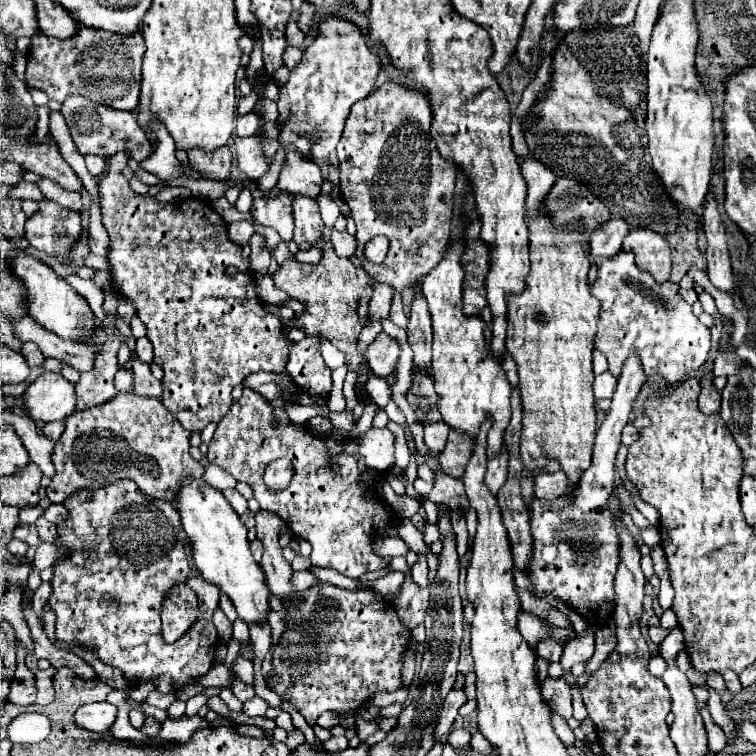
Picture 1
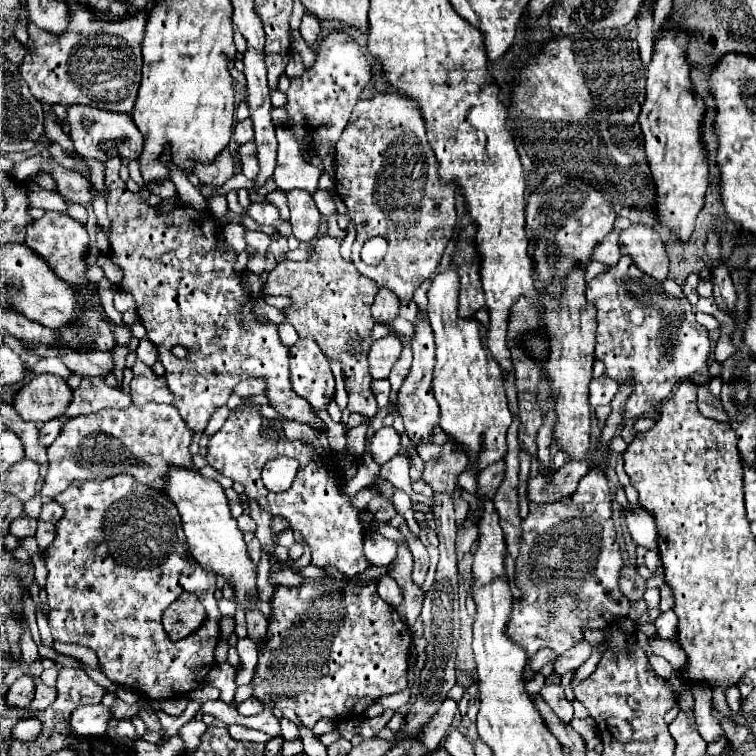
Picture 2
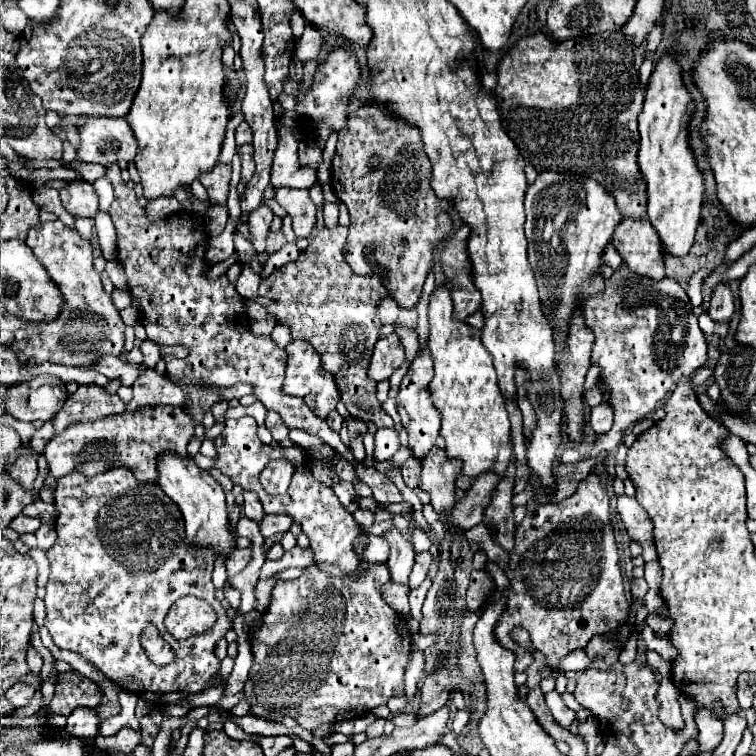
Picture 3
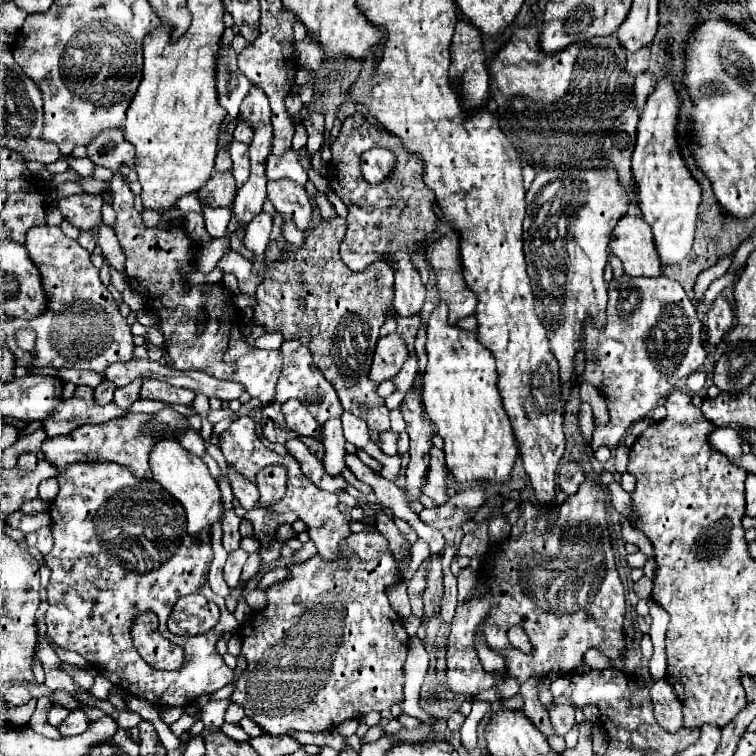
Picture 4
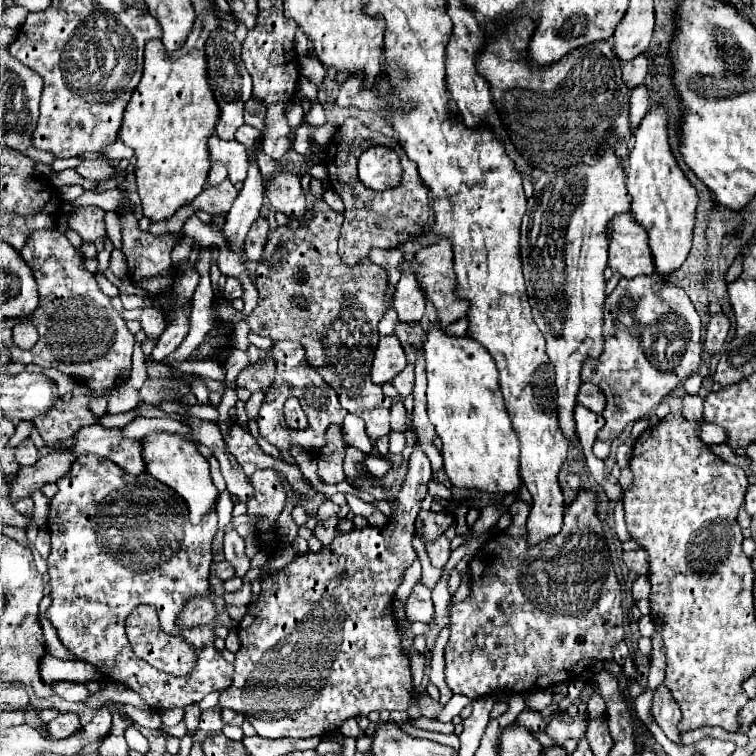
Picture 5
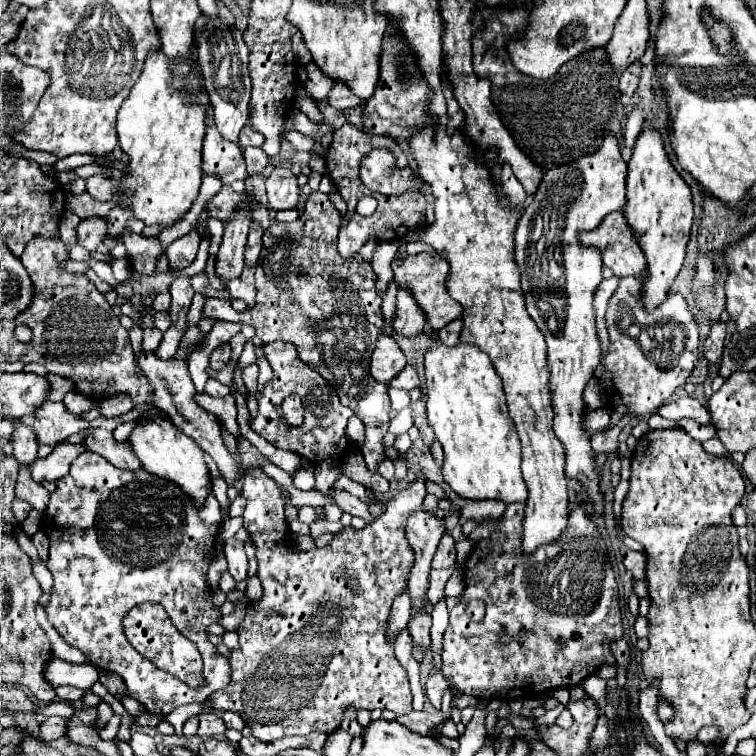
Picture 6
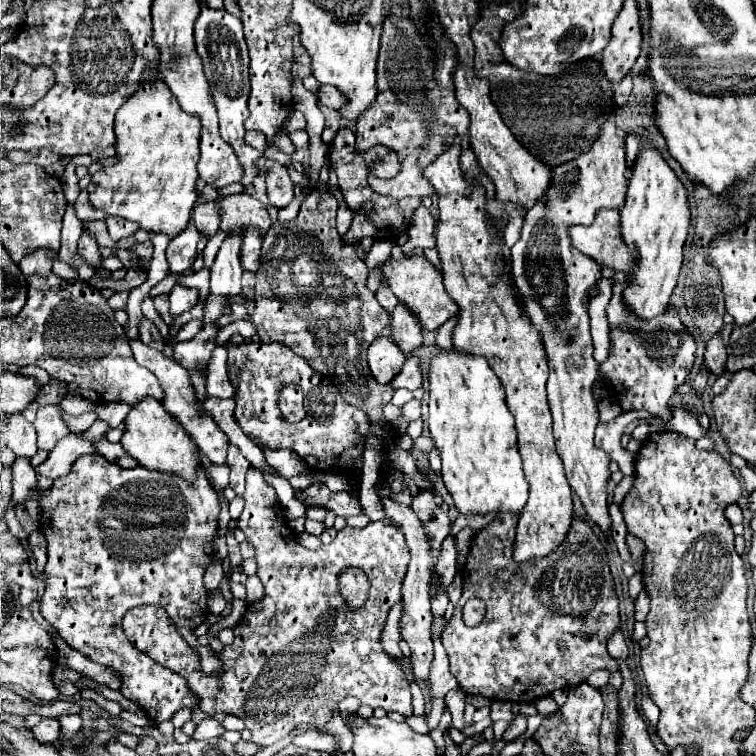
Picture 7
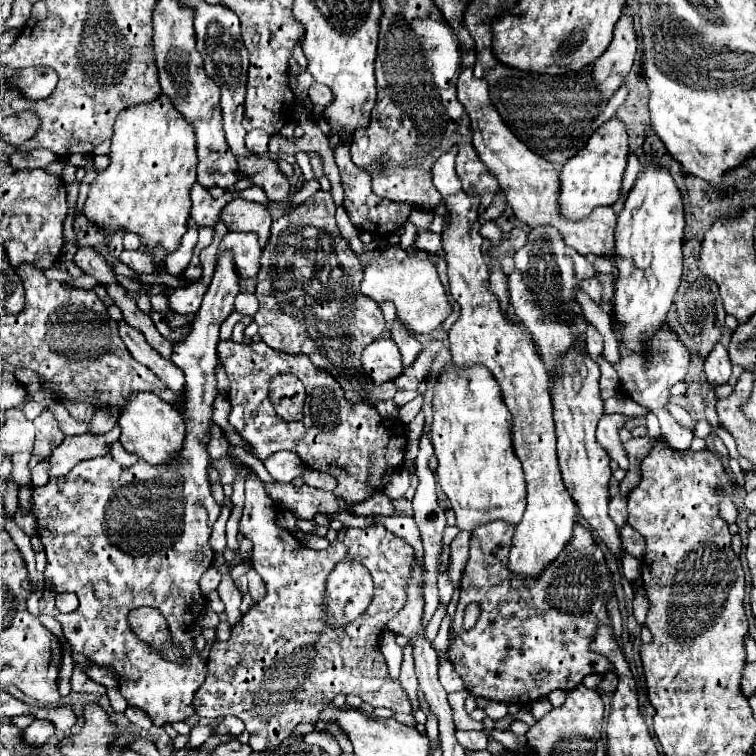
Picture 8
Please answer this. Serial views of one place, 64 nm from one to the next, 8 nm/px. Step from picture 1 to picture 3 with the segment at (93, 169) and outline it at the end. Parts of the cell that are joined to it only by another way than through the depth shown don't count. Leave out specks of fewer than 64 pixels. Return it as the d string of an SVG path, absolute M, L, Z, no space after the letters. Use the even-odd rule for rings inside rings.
M104 176L104 178L94 182L94 188L96 188L98 196L100 196L100 210L108 214L110 204L112 204L112 184L110 184L110 180Z

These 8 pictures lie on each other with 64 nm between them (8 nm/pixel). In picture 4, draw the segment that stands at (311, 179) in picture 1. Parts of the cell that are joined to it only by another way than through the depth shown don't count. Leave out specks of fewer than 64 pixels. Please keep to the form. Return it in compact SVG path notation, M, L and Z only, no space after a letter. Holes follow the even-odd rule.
M290 150L286 156L268 156L266 158L266 178L268 180L280 180L280 178L290 178L298 184L308 182L306 170L298 164L296 152Z

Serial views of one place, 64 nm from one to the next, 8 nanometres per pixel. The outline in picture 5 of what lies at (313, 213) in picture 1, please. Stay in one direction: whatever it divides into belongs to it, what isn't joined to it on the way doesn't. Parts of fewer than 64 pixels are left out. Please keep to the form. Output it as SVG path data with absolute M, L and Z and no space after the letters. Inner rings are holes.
M276 172L268 180L268 200L274 210L284 212L296 220L300 220L306 212L306 198L300 186L300 178L290 172Z

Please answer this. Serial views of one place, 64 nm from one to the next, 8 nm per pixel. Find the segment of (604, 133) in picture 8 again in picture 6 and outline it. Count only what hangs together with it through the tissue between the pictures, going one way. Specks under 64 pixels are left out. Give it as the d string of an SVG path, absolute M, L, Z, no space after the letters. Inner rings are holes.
M608 132L602 140L602 146L582 156L580 160L566 162L562 166L554 166L544 172L544 180L526 208L524 216L518 222L514 234L514 262L520 270L520 284L526 298L526 310L530 318L536 322L540 332L548 344L548 366L550 366L550 394L552 394L552 410L554 410L554 434L562 442L566 452L566 476L580 482L586 490L594 516L604 516L604 494L600 490L602 468L606 462L606 454L594 452L590 446L590 434L584 430L584 416L588 406L584 402L584 388L588 380L594 376L594 368L600 364L600 344L596 338L594 326L594 308L592 298L596 286L602 282L602 256L594 252L594 248L582 248L578 244L578 232L588 232L602 222L602 216L622 210L626 206L626 162L622 160L622 148L618 138Z

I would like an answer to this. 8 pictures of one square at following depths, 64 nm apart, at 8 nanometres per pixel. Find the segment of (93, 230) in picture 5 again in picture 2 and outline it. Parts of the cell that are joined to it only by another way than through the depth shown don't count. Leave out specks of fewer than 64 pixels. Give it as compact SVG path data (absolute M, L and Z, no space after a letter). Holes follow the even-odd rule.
M52 158L48 162L44 162L42 170L44 172L50 172L50 176L58 182L58 188L56 190L62 194L62 198L66 202L82 204L82 206L90 206L92 204L92 194L90 194L90 188L92 186L90 186L90 180L86 180L78 172L72 172L72 170L62 168Z

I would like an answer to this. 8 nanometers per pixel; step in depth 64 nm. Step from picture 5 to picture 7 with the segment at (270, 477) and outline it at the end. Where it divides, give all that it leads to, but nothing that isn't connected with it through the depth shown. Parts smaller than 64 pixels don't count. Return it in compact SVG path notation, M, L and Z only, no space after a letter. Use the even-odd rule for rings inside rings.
M250 468L246 472L246 492L244 492L244 510L238 518L238 528L246 534L246 540L256 550L258 578L266 586L266 594L260 602L248 604L244 618L234 626L234 642L224 646L220 652L214 652L224 664L224 674L206 674L202 678L200 664L194 650L178 636L172 620L158 606L136 606L124 616L124 632L128 640L146 652L152 660L170 670L182 674L188 681L190 690L198 696L198 708L206 716L214 714L234 714L244 720L246 728L252 732L252 742L260 748L274 744L276 740L288 736L298 724L316 724L324 726L334 712L334 706L346 696L356 696L362 704L372 708L384 708L388 712L398 712L412 716L412 696L410 686L404 678L404 672L398 662L390 660L382 650L380 634L386 624L388 612L392 606L402 600L402 580L410 562L410 550L400 528L390 524L390 518L382 522L370 522L366 528L342 528L336 538L318 550L308 550L300 546L292 532L288 530L282 516L278 496L272 486L266 484L260 470ZM346 566L360 566L370 580L370 598L366 606L358 612L344 612L350 626L342 630L342 606L338 606L338 572Z

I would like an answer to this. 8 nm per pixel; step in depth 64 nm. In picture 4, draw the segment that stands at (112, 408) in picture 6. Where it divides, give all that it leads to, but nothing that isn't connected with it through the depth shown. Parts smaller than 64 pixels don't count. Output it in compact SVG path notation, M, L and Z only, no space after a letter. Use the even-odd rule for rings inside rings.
M136 378L130 382L130 386L122 386L122 388L116 388L114 392L114 402L120 406L120 408L128 408L132 406L136 400L138 400L138 394L140 394L140 386L142 386L144 378Z

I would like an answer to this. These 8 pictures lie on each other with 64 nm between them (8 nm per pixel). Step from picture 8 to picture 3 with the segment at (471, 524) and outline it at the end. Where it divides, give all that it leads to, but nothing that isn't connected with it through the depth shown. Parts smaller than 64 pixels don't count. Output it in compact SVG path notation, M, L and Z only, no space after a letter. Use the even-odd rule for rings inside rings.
M446 284L434 292L428 318L428 348L434 362L434 378L426 390L432 396L432 406L440 412L440 436L446 440L446 454L452 460L462 462L462 476L476 478L488 470L504 476L512 460L510 420L502 392L496 386L492 356L480 342L482 332L452 318L450 292L446 292Z

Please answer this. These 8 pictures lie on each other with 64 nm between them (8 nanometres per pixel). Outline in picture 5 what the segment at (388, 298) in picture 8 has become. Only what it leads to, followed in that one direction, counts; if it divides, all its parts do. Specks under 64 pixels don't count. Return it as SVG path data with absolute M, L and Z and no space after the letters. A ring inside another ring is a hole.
M442 238L438 244L432 244L428 248L422 248L420 252L414 254L414 262L400 262L398 264L400 272L412 272L418 280L420 290L424 292L424 296L434 304L436 314L438 314L438 322L444 326L456 322L458 318L466 316L466 300L458 300L454 296L454 270L452 270L452 248L450 242L446 238Z

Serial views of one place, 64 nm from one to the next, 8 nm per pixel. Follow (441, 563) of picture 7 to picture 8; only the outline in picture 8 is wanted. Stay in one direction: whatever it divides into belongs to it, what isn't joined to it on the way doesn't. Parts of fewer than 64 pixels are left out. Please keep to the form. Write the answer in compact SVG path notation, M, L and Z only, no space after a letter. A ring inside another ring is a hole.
M444 570L440 574L440 578L438 578L438 594L440 594L440 604L442 606L448 606L450 604L452 592L454 592L454 588L452 588L452 584L448 580L448 570Z

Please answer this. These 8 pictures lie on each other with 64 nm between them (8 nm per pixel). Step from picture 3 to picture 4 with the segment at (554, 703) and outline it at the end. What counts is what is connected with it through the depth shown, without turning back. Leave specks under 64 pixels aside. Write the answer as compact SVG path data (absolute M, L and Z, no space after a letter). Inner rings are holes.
M548 706L550 710L550 722L554 726L556 736L564 736L574 724L576 724L575 709L571 706Z

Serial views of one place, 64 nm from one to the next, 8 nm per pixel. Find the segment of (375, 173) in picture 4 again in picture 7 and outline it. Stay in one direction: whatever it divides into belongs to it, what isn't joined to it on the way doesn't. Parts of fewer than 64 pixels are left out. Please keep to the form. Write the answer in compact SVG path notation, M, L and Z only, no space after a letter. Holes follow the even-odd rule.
M392 4L384 20L380 56L378 56L378 96L362 120L356 122L356 152L366 152L372 146L388 146L396 152L400 162L398 176L382 180L370 174L370 186L376 194L406 198L418 196L426 198L436 194L430 182L422 176L422 170L436 160L444 144L452 144L458 136L462 142L462 174L468 182L478 182L486 190L486 200L496 196L494 184L482 172L468 140L468 112L454 98L454 70L456 70L456 46L442 36L440 20L434 16L430 20L428 34L434 34L434 44L428 44L426 36L416 28L416 22L410 16L408 4Z

